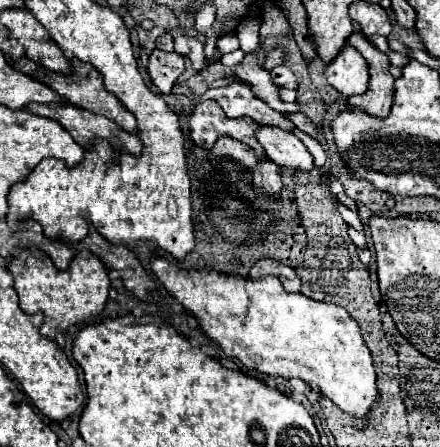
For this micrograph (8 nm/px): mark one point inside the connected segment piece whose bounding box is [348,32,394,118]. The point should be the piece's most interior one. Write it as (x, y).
(377, 102)

